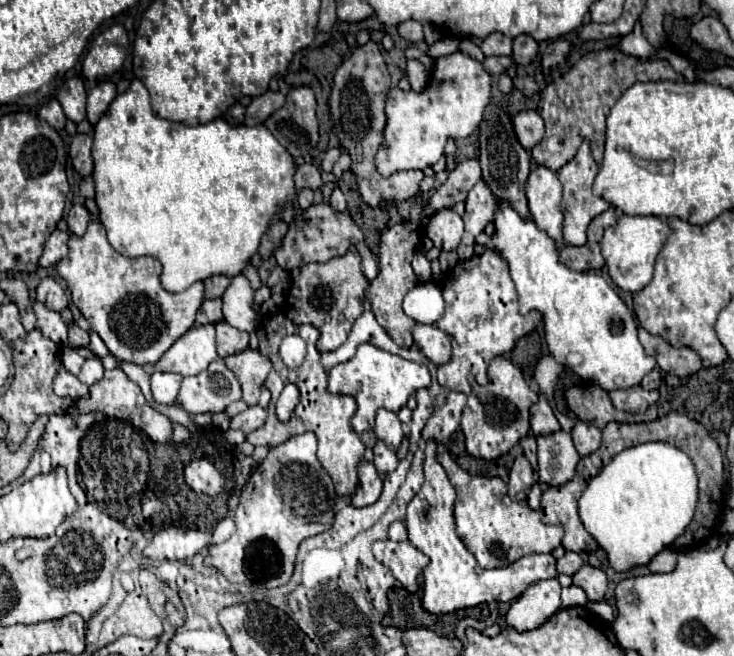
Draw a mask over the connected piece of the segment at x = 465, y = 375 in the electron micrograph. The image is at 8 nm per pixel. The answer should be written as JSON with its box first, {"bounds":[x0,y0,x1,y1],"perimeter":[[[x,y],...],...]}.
{"bounds":[435,250,541,394],"perimeter":[[[485,250],[481,256],[463,260],[451,268],[441,282],[441,294],[445,300],[445,314],[435,322],[435,326],[451,338],[453,356],[447,364],[437,368],[439,384],[445,390],[471,394],[469,378],[475,378],[477,384],[485,386],[491,358],[507,354],[519,338],[533,332],[541,314],[537,310],[527,316],[519,314],[517,292],[509,278],[509,268],[493,250]]]}

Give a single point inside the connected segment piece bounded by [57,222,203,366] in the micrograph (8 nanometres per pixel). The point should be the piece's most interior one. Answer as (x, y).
(121, 298)

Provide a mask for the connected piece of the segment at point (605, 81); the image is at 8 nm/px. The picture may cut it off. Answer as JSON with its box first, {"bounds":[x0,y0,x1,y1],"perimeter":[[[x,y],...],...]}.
{"bounds":[531,48,683,172],"perimeter":[[[605,48],[599,52],[585,54],[569,72],[565,72],[559,80],[547,84],[541,92],[537,110],[545,120],[547,134],[531,152],[535,162],[557,172],[575,156],[577,148],[581,146],[581,140],[587,138],[591,142],[593,158],[601,164],[605,146],[605,118],[613,108],[615,100],[619,100],[621,94],[635,82],[659,80],[681,82],[683,76],[677,74],[667,60],[639,60],[619,52],[617,48]]]}

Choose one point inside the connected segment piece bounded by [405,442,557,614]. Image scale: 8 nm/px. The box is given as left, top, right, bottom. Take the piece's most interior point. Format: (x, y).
(450, 581)

